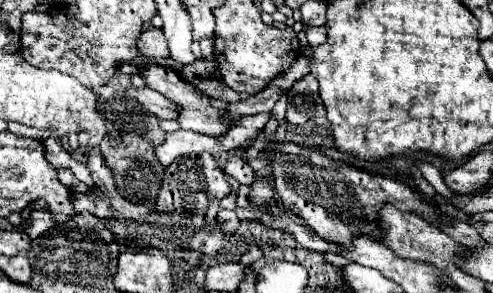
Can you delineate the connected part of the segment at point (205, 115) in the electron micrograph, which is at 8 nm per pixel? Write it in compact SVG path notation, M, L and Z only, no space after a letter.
M150 65L150 67L140 67L138 73L146 81L146 87L162 93L178 107L178 111L180 111L178 123L182 129L192 129L196 133L204 133L204 135L212 135L212 137L220 139L222 135L228 133L228 129L234 127L236 121L228 119L228 115L224 115L224 111L228 111L230 103L214 99L214 97L206 97L206 93L198 91L196 85L192 85L190 81L184 81L178 71L168 69L168 67L160 67L160 65Z

